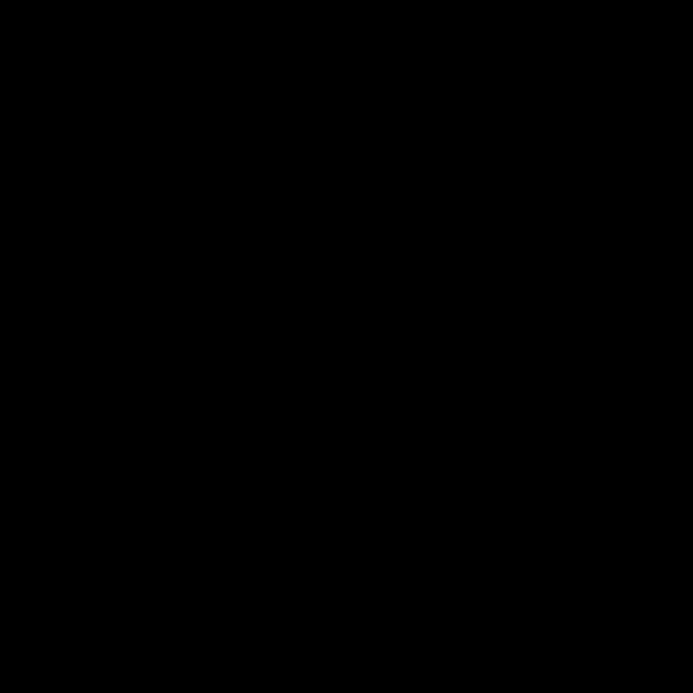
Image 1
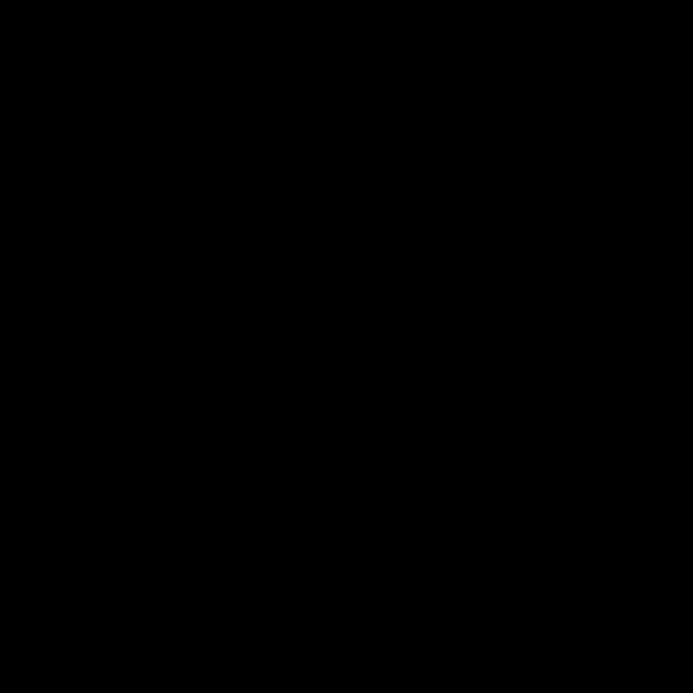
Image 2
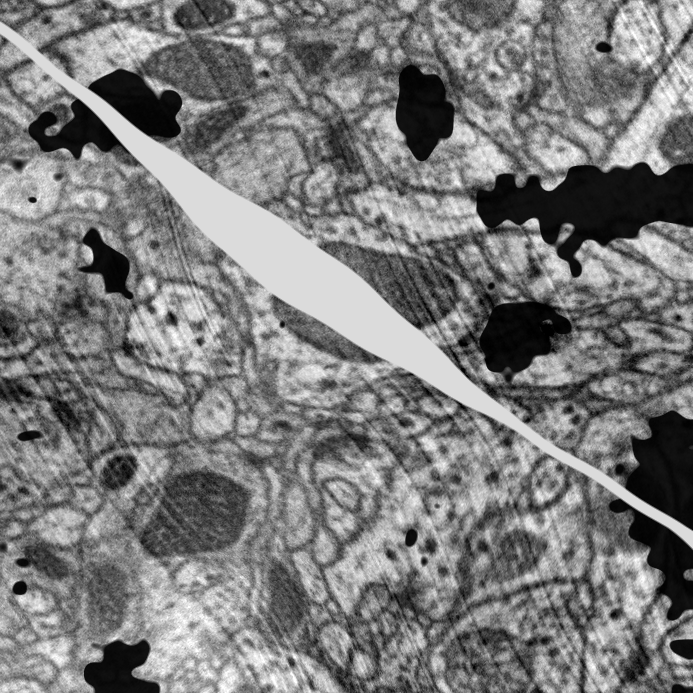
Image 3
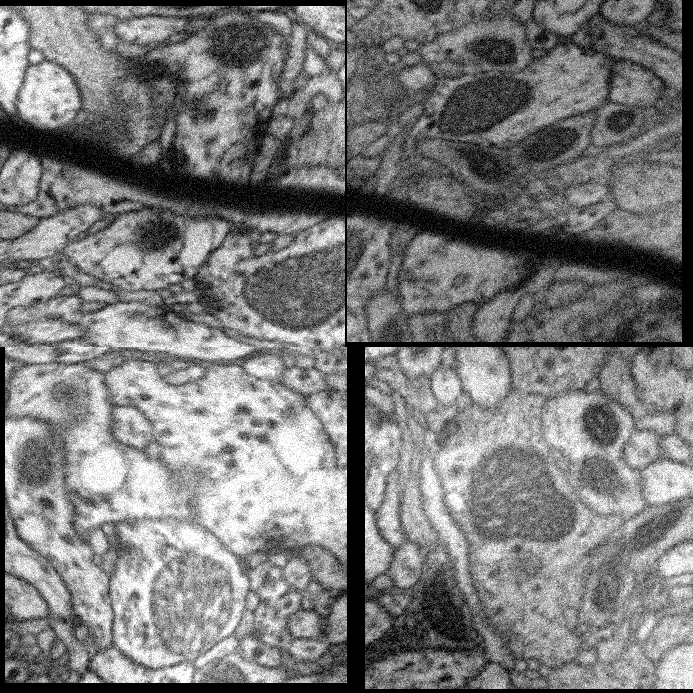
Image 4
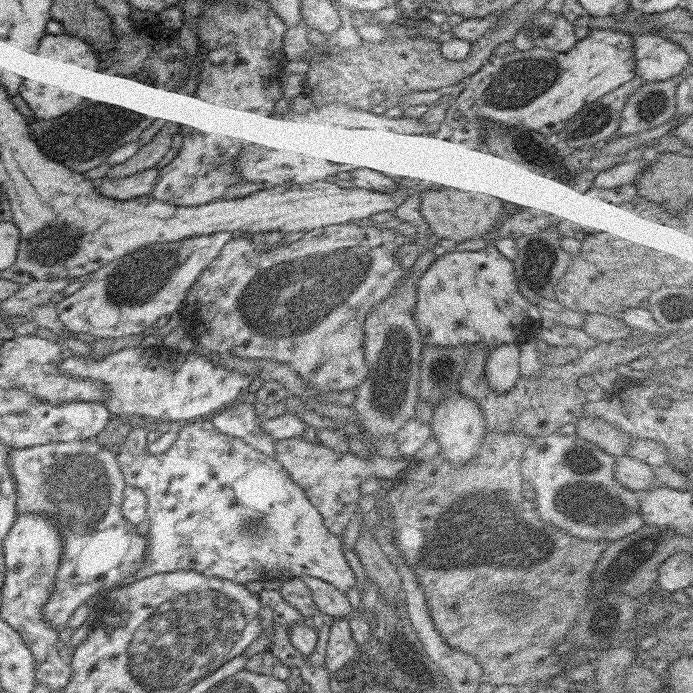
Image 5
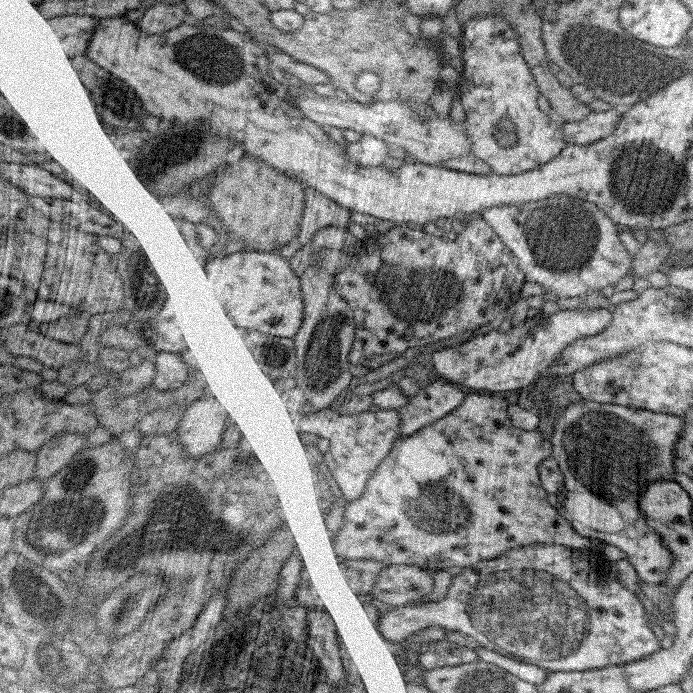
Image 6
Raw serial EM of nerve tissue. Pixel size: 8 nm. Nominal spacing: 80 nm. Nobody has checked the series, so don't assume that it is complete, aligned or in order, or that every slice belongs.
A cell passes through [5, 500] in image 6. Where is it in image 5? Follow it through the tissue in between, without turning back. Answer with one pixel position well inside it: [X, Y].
[635, 475]

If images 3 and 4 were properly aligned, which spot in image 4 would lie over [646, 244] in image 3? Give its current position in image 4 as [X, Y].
[75, 223]

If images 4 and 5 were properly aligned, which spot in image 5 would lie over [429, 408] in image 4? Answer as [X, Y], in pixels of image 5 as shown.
[388, 450]

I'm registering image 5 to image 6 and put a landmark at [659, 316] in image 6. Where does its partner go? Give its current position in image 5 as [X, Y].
[25, 359]

